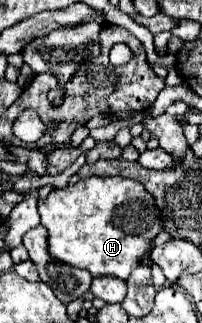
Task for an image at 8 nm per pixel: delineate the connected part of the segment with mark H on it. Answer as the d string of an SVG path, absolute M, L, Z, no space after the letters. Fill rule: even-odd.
M83 178L77 184L53 190L45 200L39 200L41 224L49 230L49 254L73 268L89 270L93 276L117 276L127 280L137 268L139 258L147 252L149 242L161 232L159 210L153 196L137 180L127 178Z

